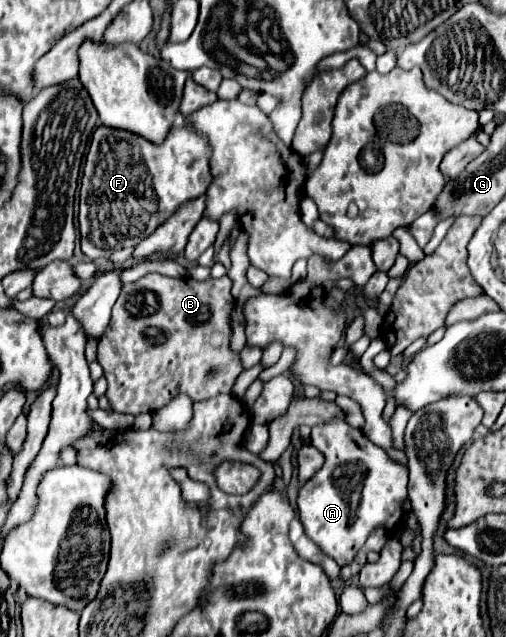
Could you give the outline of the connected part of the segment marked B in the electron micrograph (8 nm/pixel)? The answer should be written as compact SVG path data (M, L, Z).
M145 274L137 282L125 284L113 306L111 324L97 344L97 362L105 370L113 410L133 416L159 410L177 392L185 392L193 400L231 394L231 386L243 370L239 354L229 348L231 310L229 276L197 282Z

